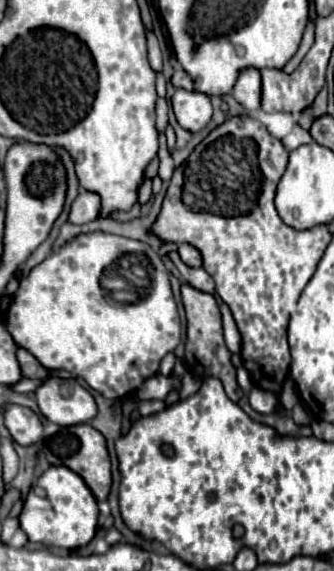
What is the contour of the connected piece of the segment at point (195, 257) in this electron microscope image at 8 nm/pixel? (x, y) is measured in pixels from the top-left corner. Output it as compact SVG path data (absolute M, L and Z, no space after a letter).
M183 243L183 245L179 245L179 257L181 257L181 261L183 263L187 263L189 267L201 267L201 253L193 247L193 245L187 245L187 243Z

